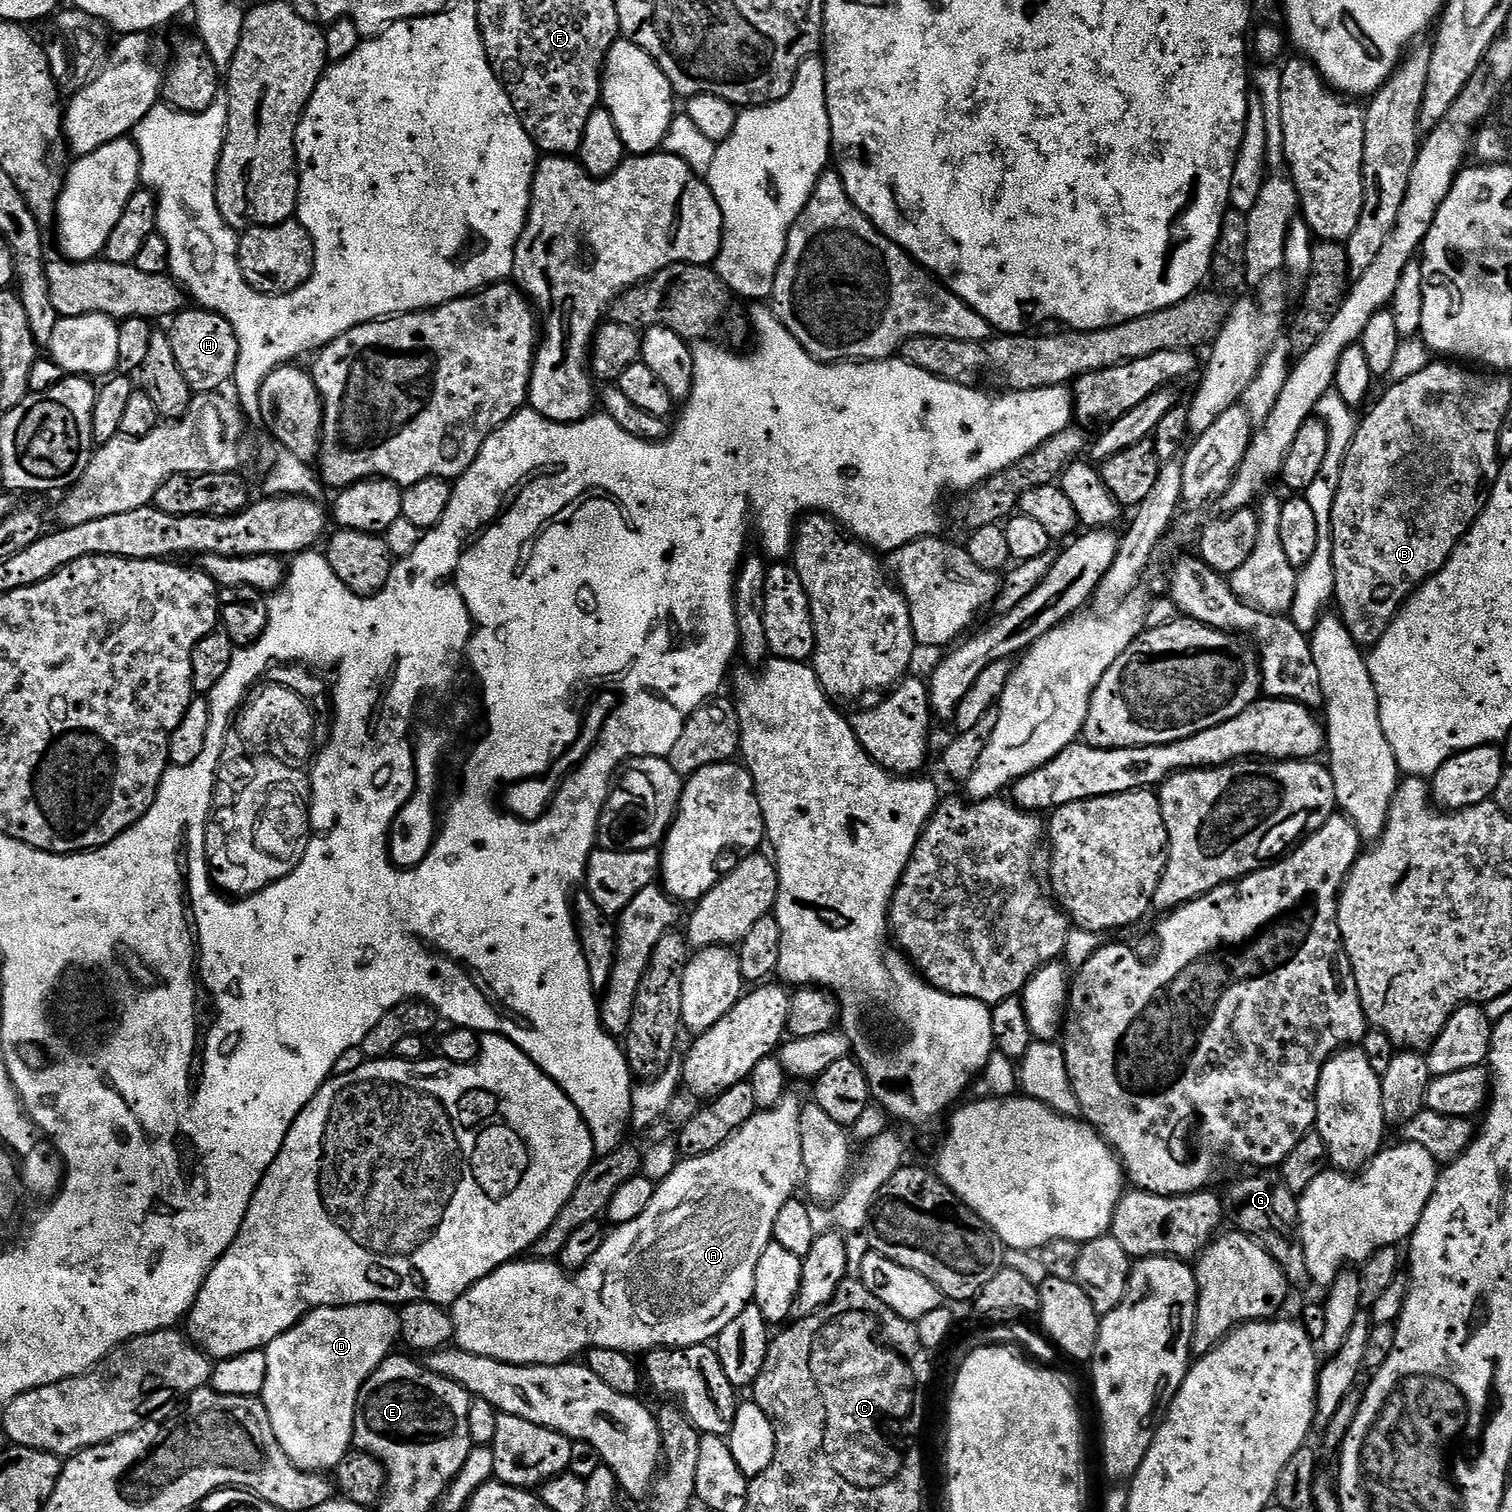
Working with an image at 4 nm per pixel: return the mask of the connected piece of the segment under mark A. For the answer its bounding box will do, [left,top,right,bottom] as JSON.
[450,1094,805,1364]

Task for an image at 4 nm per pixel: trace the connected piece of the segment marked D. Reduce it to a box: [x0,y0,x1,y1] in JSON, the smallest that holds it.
[262,1304,402,1473]

